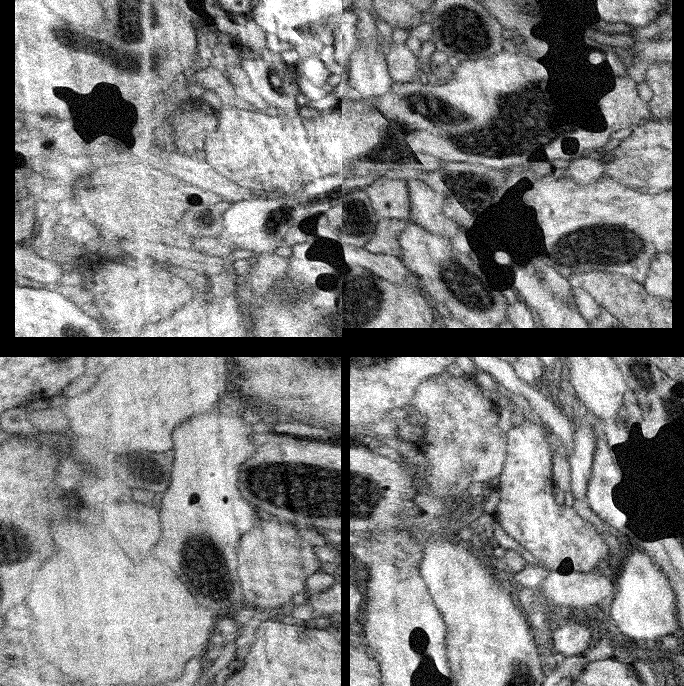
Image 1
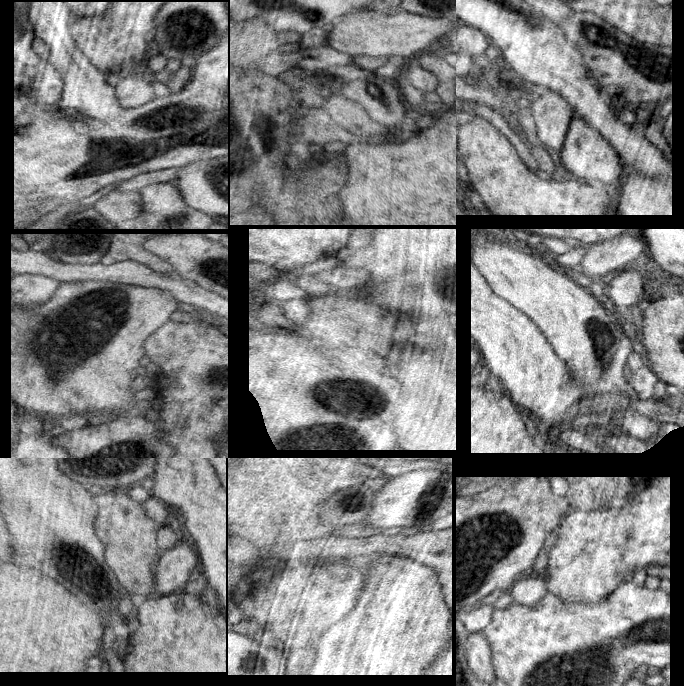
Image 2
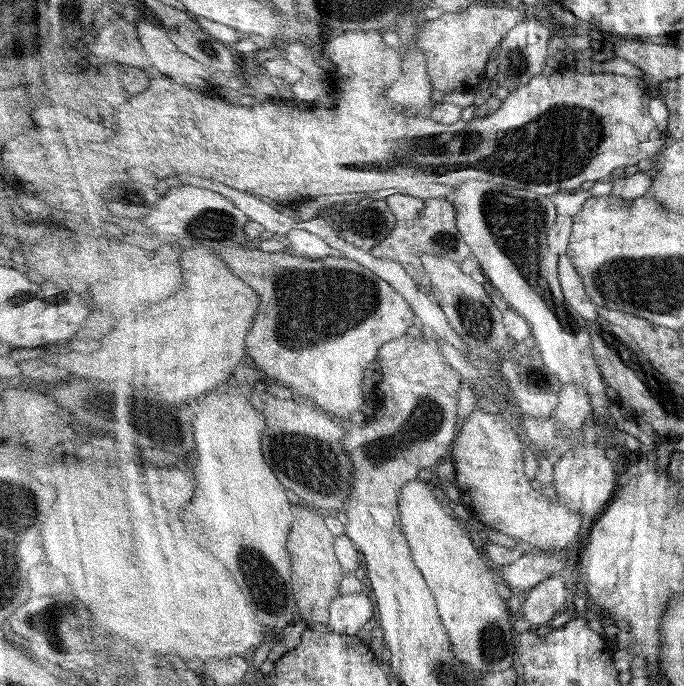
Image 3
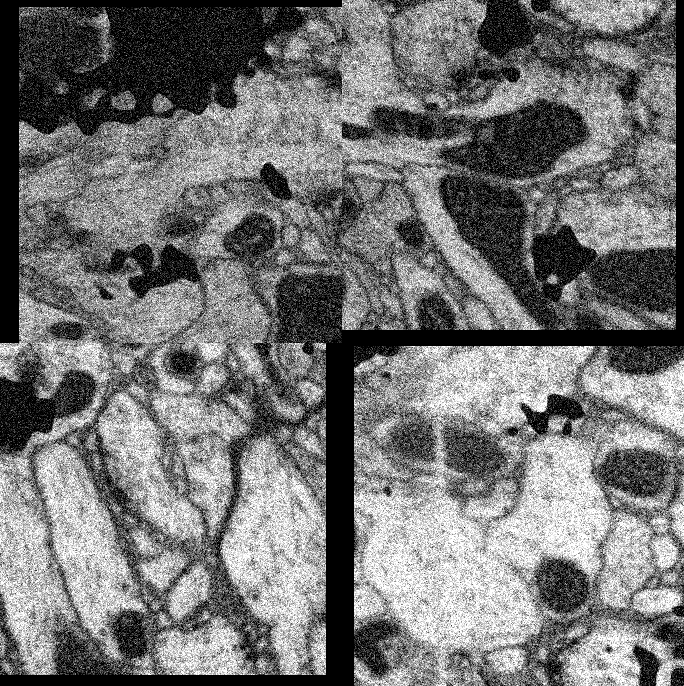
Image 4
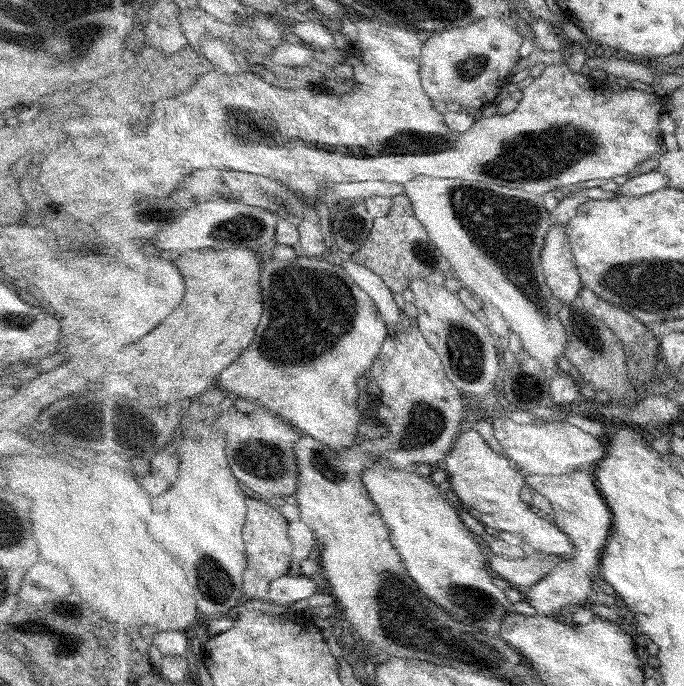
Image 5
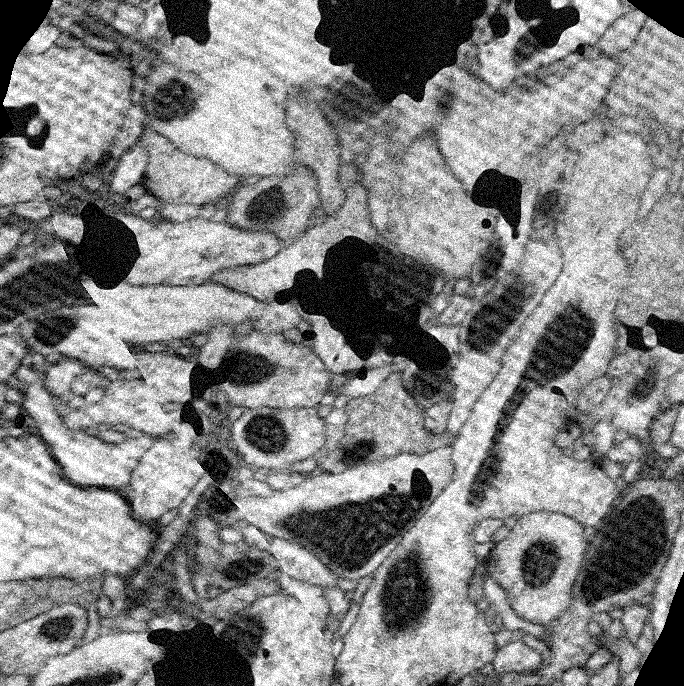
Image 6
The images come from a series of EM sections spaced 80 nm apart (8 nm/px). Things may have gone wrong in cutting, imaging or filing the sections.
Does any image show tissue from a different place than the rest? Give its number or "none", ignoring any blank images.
none

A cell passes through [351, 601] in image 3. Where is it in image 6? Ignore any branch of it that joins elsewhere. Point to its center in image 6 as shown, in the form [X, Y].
[128, 172]

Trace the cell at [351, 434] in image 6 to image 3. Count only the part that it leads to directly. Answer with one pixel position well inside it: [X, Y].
[435, 231]

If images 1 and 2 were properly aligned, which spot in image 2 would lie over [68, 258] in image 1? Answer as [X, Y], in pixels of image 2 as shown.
[232, 591]

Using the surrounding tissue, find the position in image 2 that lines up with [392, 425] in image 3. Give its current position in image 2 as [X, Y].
[184, 396]

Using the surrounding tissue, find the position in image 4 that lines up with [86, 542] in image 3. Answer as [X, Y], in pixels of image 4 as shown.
[398, 565]

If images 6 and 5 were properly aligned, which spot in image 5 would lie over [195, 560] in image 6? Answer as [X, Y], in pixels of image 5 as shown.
[596, 372]

